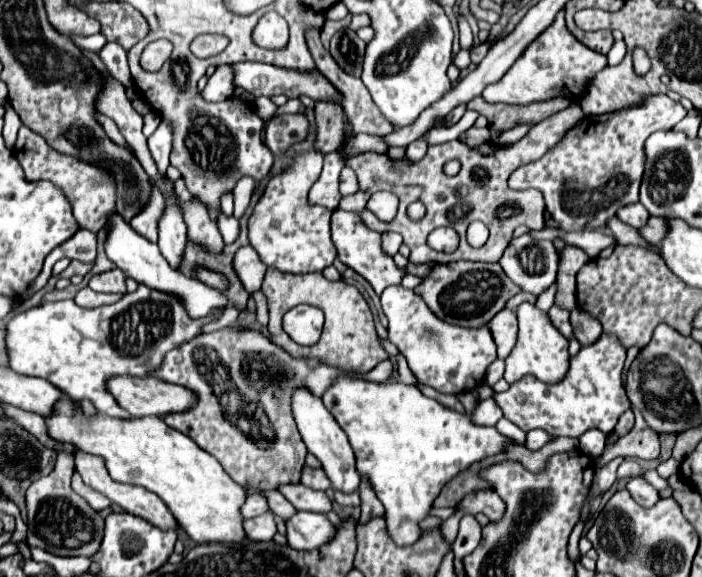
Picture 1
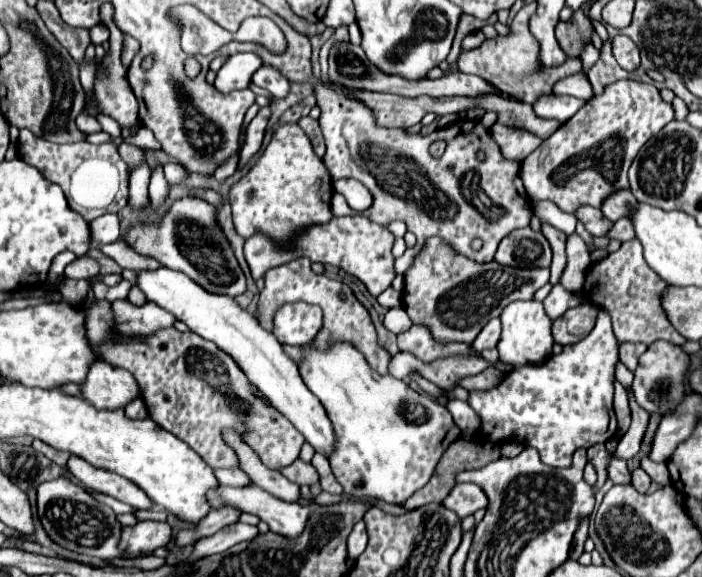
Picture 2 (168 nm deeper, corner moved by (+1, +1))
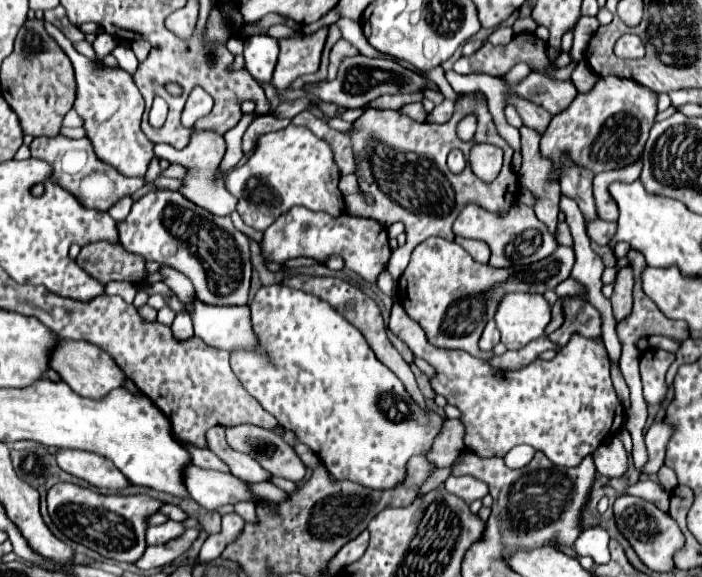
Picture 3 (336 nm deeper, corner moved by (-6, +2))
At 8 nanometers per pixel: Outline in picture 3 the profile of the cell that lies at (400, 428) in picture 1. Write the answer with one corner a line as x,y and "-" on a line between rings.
273,284
273,286
263,286
257,294
255,294
255,300
251,302
251,322
253,322
253,330
259,338
259,346
255,352
233,352
231,354
231,368
235,372
235,376
241,380
243,388
269,412
277,418
277,422
283,426
283,428
291,428
297,432
299,436
299,442
309,446
319,458
323,458
323,462
327,464
327,468
331,470
331,474
337,478
337,480
351,480
351,482
359,482
361,486
367,486
371,490
391,490
399,484
405,482
407,478
407,462
411,456
417,456
417,454
425,454
427,450
431,450
433,446
433,440
435,436
439,436
445,420
443,416
439,416
437,412
433,410
425,410
421,406
415,406
415,400
405,392
405,386
403,382
387,368
383,366
377,356
373,354
373,350
369,348
367,340
363,338
363,334
353,326
349,324
339,312
335,312
327,302
319,300
317,296
311,296
311,294
305,294
301,290
293,290
293,288
287,288
287,286
279,286
279,284

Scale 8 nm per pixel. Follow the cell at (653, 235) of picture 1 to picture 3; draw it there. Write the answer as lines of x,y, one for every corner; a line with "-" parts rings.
587,222
587,234
597,244
609,244
609,240
615,236
615,222

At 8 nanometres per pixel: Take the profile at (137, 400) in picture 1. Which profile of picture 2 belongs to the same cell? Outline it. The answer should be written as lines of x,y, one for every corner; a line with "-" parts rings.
94,361
90,365
86,379
80,383
80,391
82,391
82,397
90,405
94,405
96,409
120,409
120,407
126,407
134,397
140,395
138,387
136,387
136,381
132,379
132,375
126,369
112,367
104,361

